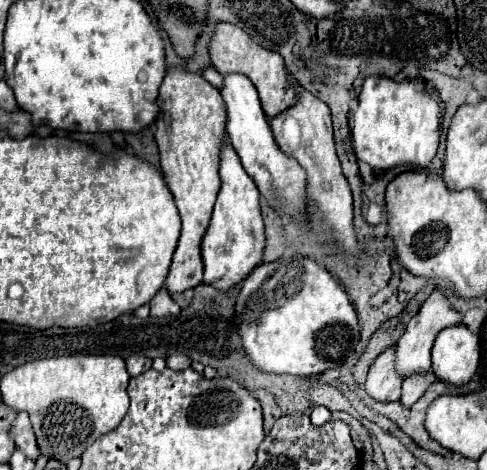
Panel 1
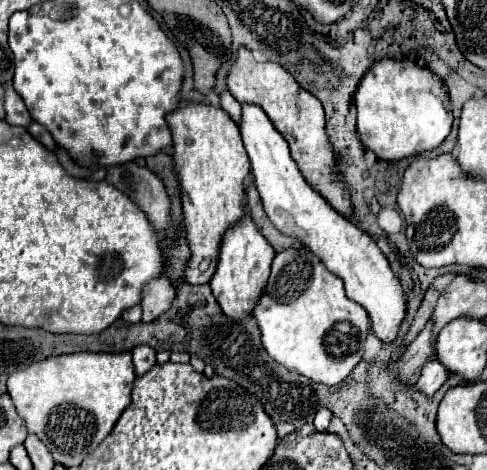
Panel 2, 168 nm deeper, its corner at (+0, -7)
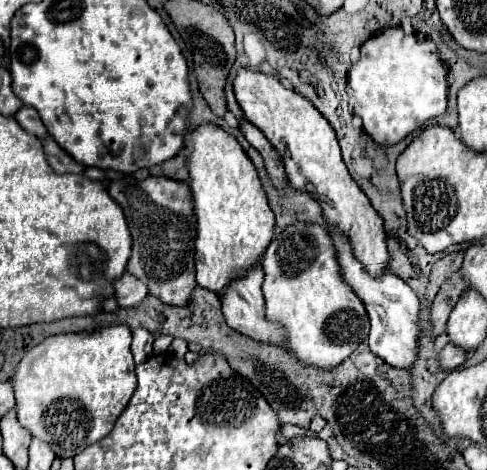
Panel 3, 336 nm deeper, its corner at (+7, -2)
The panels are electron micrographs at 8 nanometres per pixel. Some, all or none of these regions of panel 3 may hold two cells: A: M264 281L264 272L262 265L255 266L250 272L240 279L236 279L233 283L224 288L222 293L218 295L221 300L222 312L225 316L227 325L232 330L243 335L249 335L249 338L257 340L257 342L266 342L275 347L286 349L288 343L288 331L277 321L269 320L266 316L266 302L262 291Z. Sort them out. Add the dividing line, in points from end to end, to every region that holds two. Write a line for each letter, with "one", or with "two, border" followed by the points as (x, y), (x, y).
A: one

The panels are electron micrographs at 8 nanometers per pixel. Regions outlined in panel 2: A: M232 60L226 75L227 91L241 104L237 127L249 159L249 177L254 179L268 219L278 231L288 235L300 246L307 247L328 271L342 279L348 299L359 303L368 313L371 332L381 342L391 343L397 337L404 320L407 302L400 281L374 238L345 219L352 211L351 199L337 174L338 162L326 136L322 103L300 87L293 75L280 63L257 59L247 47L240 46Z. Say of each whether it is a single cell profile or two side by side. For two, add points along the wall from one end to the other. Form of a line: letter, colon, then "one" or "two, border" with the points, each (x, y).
A: two, border (240, 103), (254, 102), (262, 109), (287, 142), (291, 158), (299, 173), (344, 216)

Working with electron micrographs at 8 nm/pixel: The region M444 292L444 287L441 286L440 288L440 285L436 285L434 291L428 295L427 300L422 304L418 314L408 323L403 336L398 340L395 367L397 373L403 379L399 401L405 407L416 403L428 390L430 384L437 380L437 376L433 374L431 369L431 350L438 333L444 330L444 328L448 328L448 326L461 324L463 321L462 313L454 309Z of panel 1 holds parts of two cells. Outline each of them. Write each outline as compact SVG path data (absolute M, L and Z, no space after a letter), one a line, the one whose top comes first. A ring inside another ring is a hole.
M436 285L434 291L428 295L427 300L422 304L418 314L410 320L408 327L405 328L403 336L397 343L397 351L395 357L395 367L402 379L408 379L410 375L422 374L424 371L431 369L431 350L433 348L436 336L444 328L462 323L463 315L454 309L451 301L446 296L445 288Z
M432 369L424 371L422 374L410 375L408 379L403 379L399 401L405 407L412 406L424 395L430 384L434 383L435 380L437 380L437 376L433 374Z

